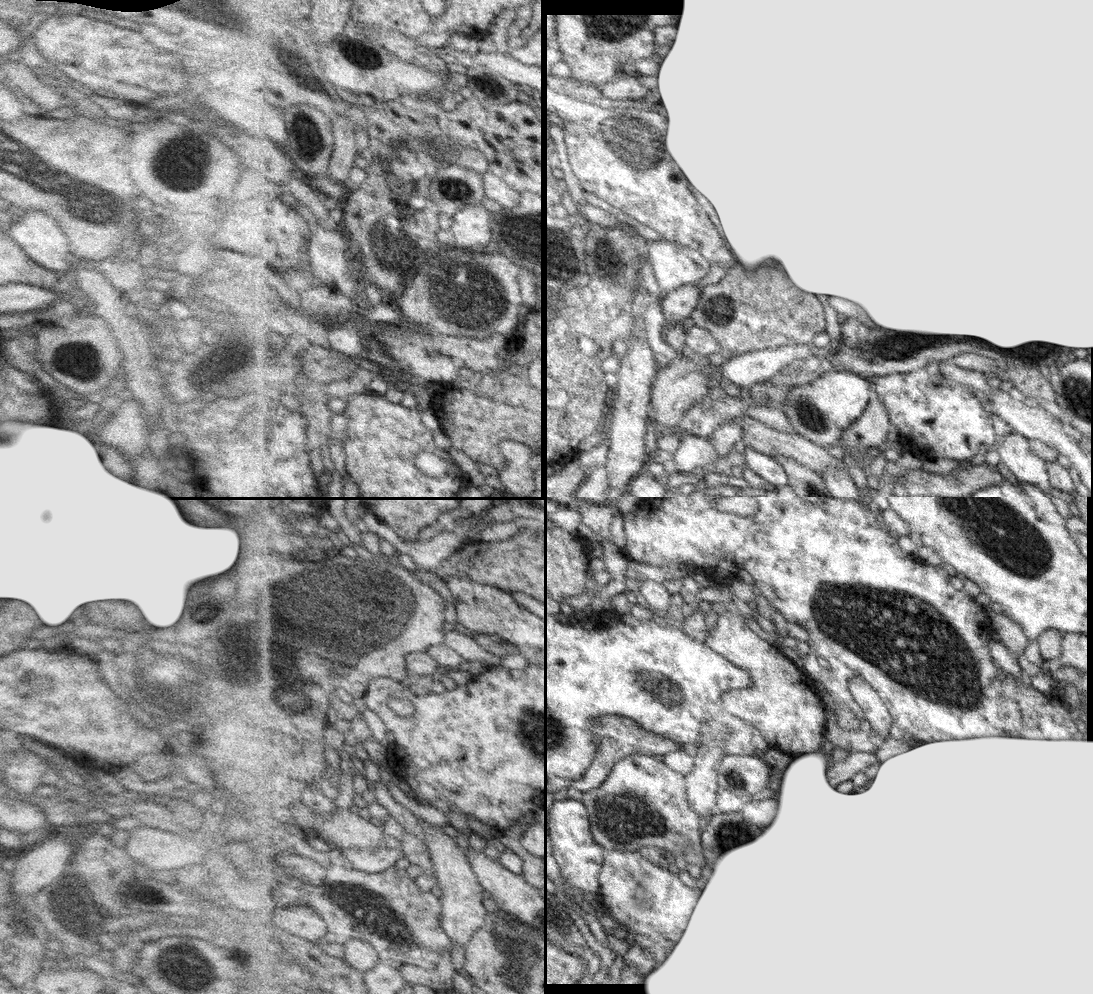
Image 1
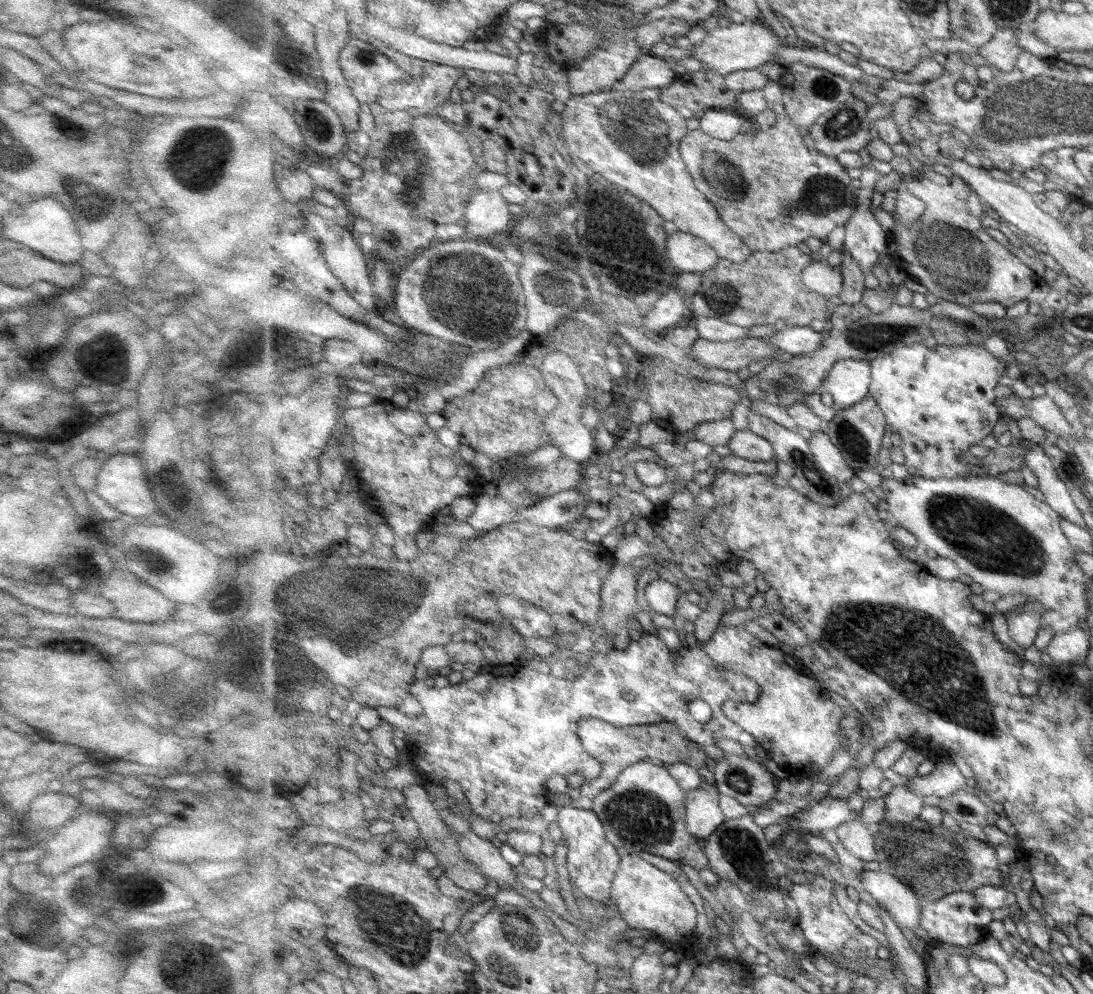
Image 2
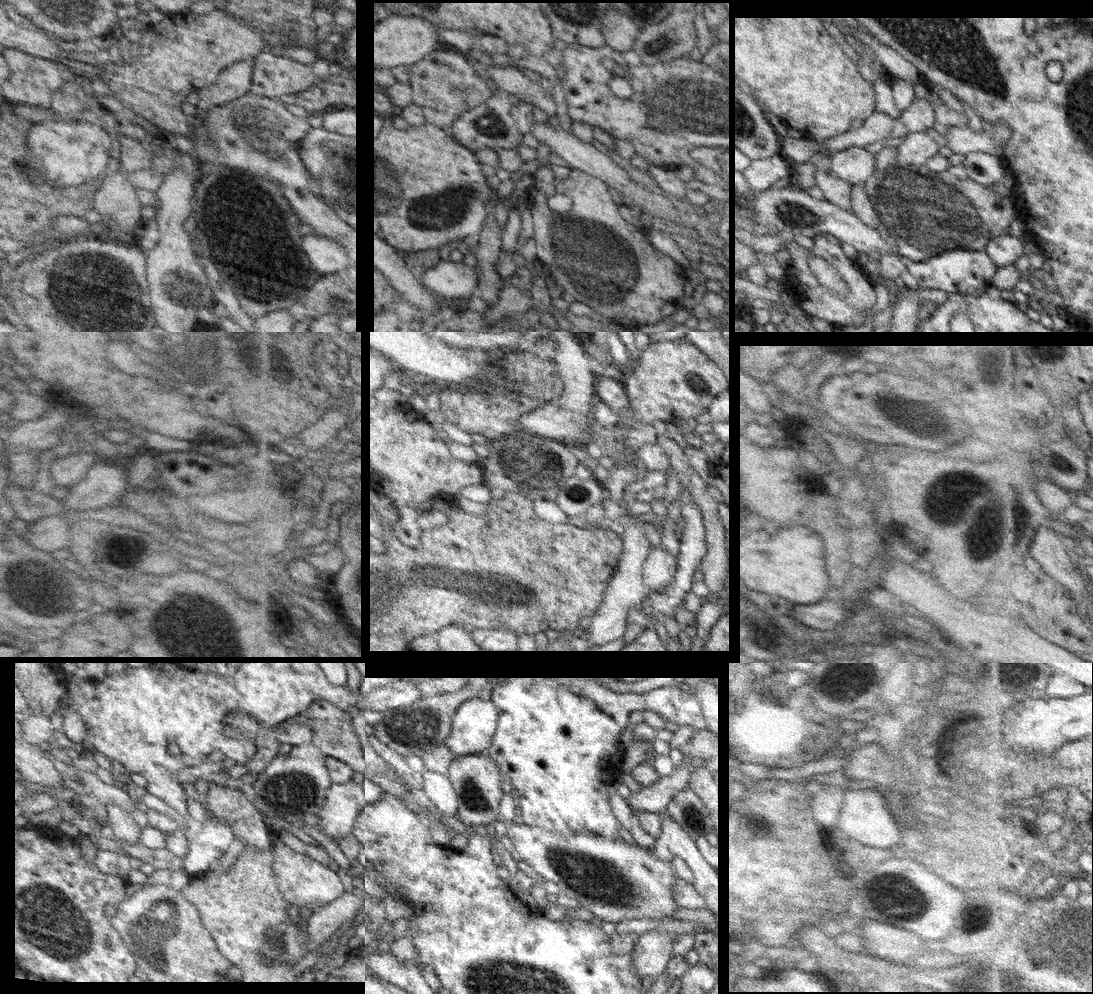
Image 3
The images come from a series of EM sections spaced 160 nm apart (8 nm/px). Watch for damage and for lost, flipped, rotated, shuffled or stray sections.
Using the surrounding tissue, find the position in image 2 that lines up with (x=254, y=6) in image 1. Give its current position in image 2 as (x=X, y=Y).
(x=260, y=6)

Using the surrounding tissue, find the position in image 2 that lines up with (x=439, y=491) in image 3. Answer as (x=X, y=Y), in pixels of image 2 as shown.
(x=434, y=503)

